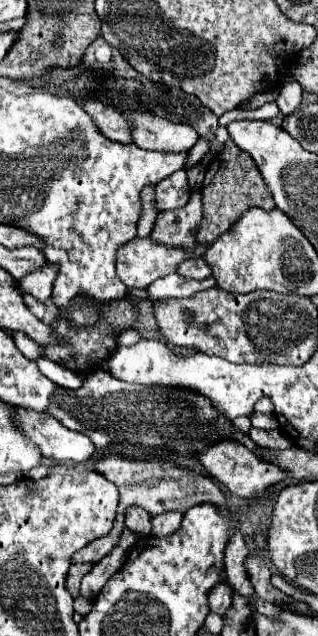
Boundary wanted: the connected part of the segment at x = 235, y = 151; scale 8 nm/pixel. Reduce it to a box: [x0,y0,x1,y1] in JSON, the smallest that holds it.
[197,140,273,244]

